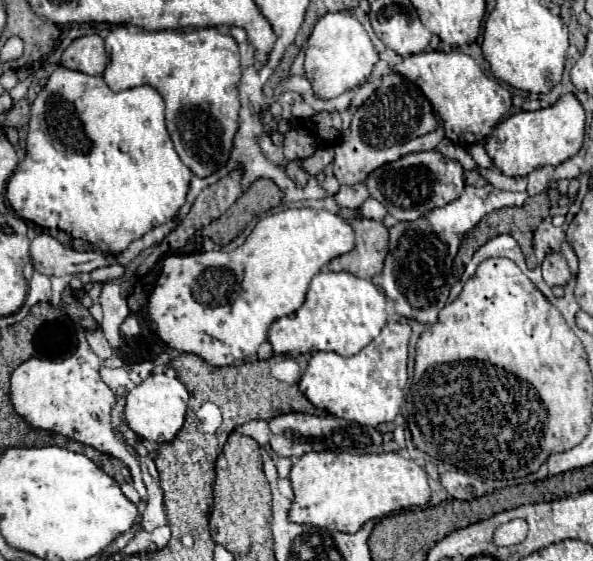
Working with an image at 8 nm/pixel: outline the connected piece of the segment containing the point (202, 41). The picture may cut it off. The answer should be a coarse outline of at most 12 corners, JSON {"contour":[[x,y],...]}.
{"contour":[[218,28],[106,36],[112,90],[166,102],[200,178],[238,130],[240,50]]}

